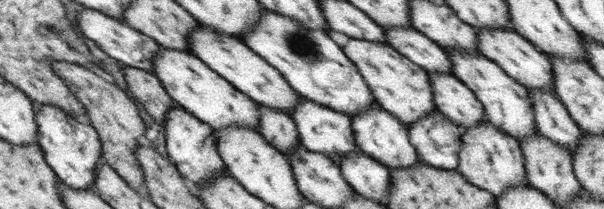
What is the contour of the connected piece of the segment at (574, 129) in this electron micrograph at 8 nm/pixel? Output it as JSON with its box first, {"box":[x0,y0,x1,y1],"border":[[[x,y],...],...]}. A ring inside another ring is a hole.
{"box":[528,89,582,154],"border":[[[528,89],[538,134],[563,146],[570,154],[577,147],[582,130],[558,96],[546,89]]]}

